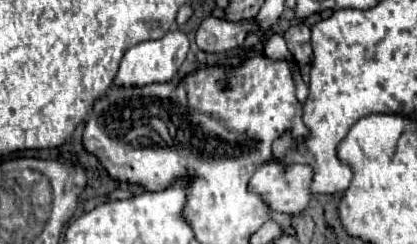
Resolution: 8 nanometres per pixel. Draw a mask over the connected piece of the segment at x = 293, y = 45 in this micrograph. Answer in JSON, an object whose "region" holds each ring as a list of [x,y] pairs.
{"region":[[[295,24],[291,26],[285,34],[285,42],[289,46],[289,52],[295,60],[297,66],[305,66],[311,62],[313,52],[311,52],[311,30],[305,24]]]}

